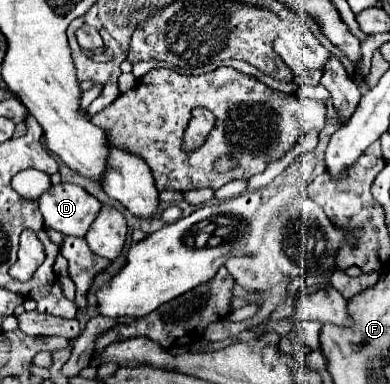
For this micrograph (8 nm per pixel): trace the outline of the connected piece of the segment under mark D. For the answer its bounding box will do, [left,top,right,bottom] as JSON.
[37,182,101,236]

